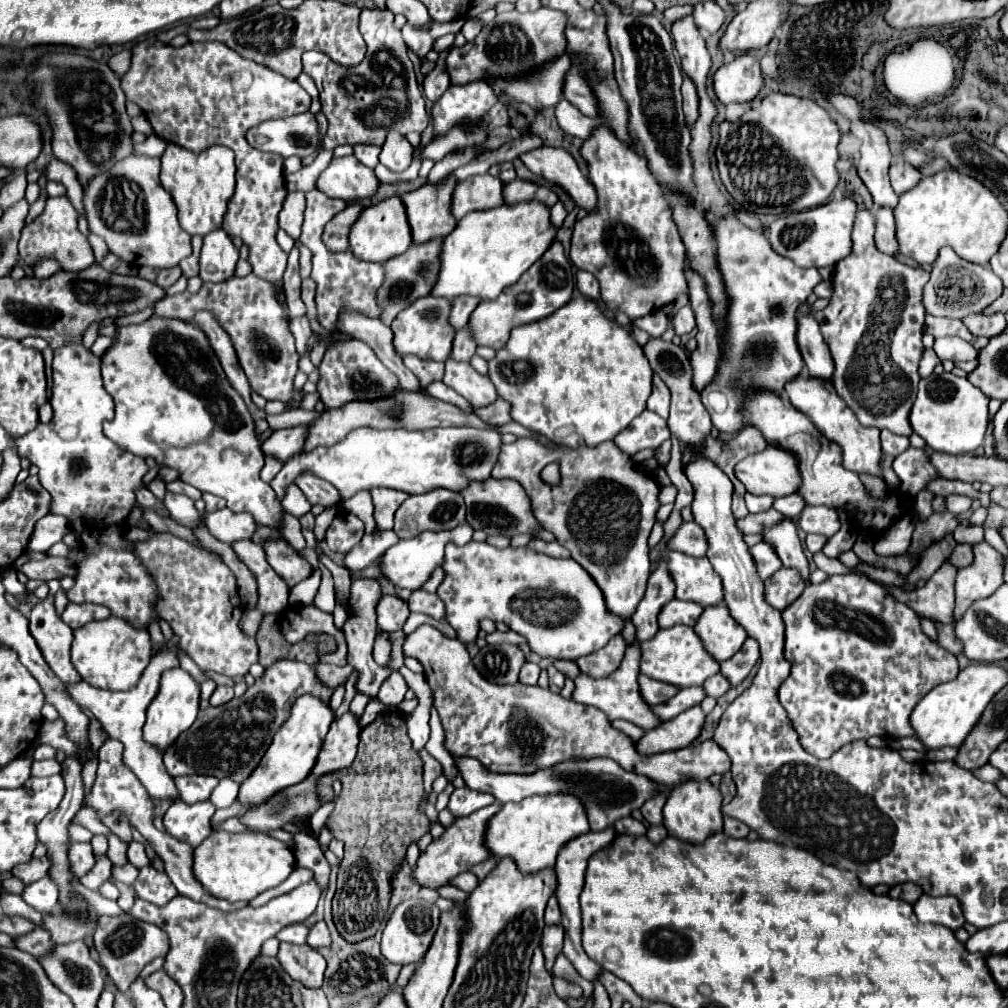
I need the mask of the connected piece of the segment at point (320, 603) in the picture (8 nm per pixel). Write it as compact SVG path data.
M319 563L319 569L322 572L322 580L320 589L318 589L316 597L314 597L314 605L318 609L324 609L326 613L332 613L334 607L336 607L336 601L334 601L334 579L332 579L332 573L322 563Z

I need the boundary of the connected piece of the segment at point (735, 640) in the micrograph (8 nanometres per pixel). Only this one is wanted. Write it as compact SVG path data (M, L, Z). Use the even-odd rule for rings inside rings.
M726 605L706 607L694 625L698 637L706 643L706 649L716 661L730 659L746 641L746 631L728 613Z

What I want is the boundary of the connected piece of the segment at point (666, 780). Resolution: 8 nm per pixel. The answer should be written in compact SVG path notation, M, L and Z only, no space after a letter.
M420 625L414 633L406 637L404 653L408 657L414 657L422 663L424 675L434 691L434 707L442 719L444 731L446 731L446 743L444 747L454 755L468 755L478 759L486 769L500 771L500 773L536 773L538 769L550 769L562 761L570 759L594 759L594 757L610 757L618 761L624 769L630 769L632 773L646 773L646 777L654 777L654 781L662 781L662 785L680 785L688 779L704 781L714 773L728 773L730 771L730 757L726 751L716 745L712 739L702 743L692 743L678 751L666 751L656 755L640 755L636 753L636 743L624 735L622 731L616 731L608 717L594 707L564 699L562 695L552 693L550 689L542 689L538 685L528 687L524 683L514 685L496 685L484 679L476 667L472 665L472 659L458 639L450 639L442 635L438 629L430 625Z

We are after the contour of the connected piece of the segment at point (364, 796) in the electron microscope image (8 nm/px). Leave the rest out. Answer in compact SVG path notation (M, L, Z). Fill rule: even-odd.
M386 709L374 723L370 723L362 731L358 755L348 769L324 775L320 779L322 801L330 801L334 797L332 783L336 779L342 781L342 793L336 799L336 809L332 817L328 819L328 825L334 831L336 839L344 841L344 859L340 861L340 867L338 867L336 893L332 899L332 919L334 919L338 933L346 941L358 943L368 937L374 937L374 933L380 929L388 913L388 903L390 903L390 893L392 893L390 883L396 871L400 869L400 863L406 857L408 845L418 841L424 833L430 831L430 819L418 811L418 805L424 797L422 759L412 749L412 741L408 737L406 725L402 721L402 715L396 709Z

